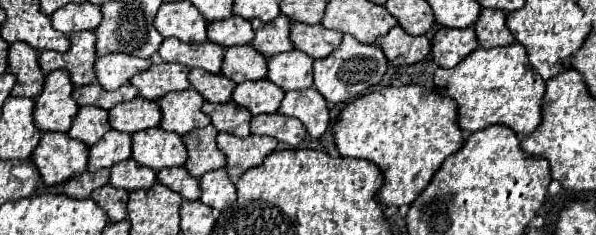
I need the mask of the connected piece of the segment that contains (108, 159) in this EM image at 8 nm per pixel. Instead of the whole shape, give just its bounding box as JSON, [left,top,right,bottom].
[87,131,131,171]

